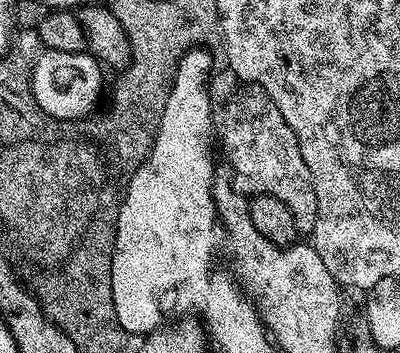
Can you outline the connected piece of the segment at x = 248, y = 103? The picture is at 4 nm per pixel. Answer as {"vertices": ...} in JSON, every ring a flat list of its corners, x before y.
{"vertices":[[243,83,240,91,231,95,227,108,223,111,223,151,227,154,227,163,231,166,233,182,236,189,245,196,268,195,278,197,289,208,289,213,297,221,300,236,307,237,315,230,315,222,319,216,317,193,313,189,313,177,309,173,309,165,305,165,305,157,301,157,301,145,289,129,289,121,281,117,281,109,273,105,273,97,261,89,256,83]]}

